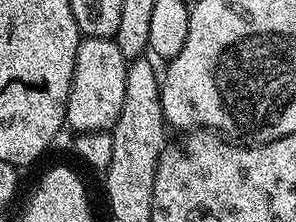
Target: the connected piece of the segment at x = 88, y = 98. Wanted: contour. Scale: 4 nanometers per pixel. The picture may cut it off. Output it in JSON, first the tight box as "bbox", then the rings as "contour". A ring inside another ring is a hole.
{"bbox":[66,37,129,134],"contour":[[[84,37],[76,52],[72,86],[68,92],[68,111],[66,125],[70,130],[76,129],[77,134],[99,133],[111,130],[122,111],[122,99],[126,99],[126,75],[128,74],[129,58],[118,51],[115,40],[106,37]]]}

